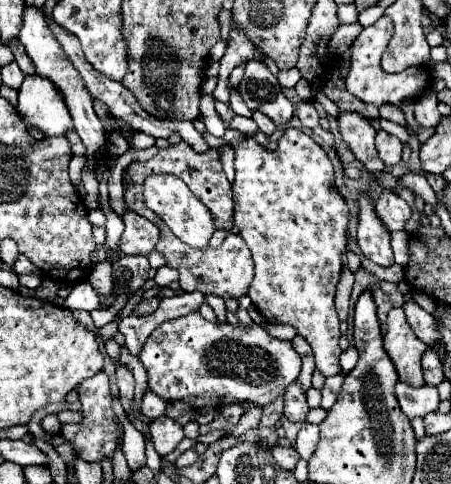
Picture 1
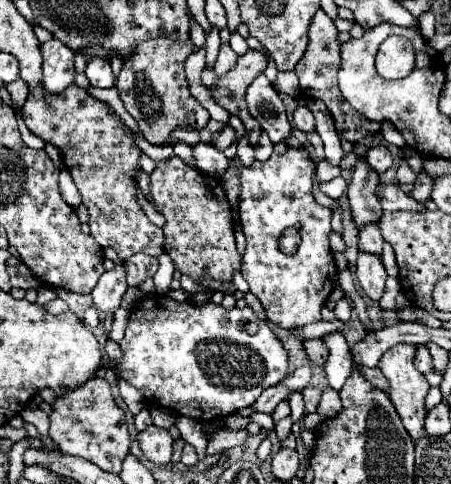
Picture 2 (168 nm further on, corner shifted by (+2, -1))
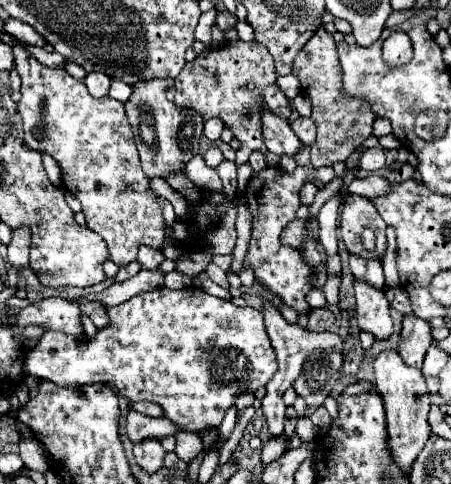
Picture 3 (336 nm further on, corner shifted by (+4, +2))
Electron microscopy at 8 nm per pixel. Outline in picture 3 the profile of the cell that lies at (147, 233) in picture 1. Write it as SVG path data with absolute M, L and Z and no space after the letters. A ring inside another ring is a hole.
M22 45L14 47L16 71L22 77L22 97L18 101L18 113L24 121L24 143L34 151L44 151L52 155L62 169L62 185L82 203L82 213L86 215L86 225L102 235L108 243L110 259L124 267L136 259L140 245L150 245L160 249L164 243L164 215L158 205L156 195L148 189L148 179L142 173L138 149L134 143L132 127L124 113L124 105L112 97L90 97L84 81L74 79L60 67L46 67L38 63Z

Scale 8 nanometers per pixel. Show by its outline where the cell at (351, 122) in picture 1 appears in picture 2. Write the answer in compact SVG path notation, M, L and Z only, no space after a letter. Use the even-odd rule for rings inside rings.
M366 156L356 158L356 168L352 182L348 184L348 200L354 222L358 228L370 222L378 222L382 218L382 206L378 198L380 176L366 164Z

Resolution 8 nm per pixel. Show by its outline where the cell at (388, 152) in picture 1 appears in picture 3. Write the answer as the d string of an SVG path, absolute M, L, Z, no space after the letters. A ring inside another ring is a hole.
M380 147L366 149L364 155L362 155L362 159L360 159L360 167L364 171L378 171L384 165L386 165L386 155L384 155L384 151Z

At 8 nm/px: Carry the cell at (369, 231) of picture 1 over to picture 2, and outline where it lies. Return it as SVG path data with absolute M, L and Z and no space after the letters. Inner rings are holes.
M358 252L358 280L360 286L364 288L364 292L372 298L372 300L380 300L382 292L384 292L384 282L388 278L386 268L382 264L382 258L378 254L370 254L370 252Z

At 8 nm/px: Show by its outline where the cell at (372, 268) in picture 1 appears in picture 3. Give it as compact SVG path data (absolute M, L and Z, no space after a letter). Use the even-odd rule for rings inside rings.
M320 27L308 41L308 45L304 45L304 49L296 55L292 73L300 79L302 91L310 97L314 107L312 119L318 127L318 135L316 141L310 145L312 167L324 167L334 165L338 161L346 161L372 135L372 123L376 121L376 115L372 113L368 101L360 101L358 97L352 99L344 93L336 41L330 33L324 31L324 27Z

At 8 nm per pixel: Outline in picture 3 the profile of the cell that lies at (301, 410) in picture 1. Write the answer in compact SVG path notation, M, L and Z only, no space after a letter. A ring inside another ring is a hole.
M278 437L276 443L272 443L272 439L262 447L262 467L266 467L268 463L278 459L278 453L284 453L284 445L286 445L286 437Z

